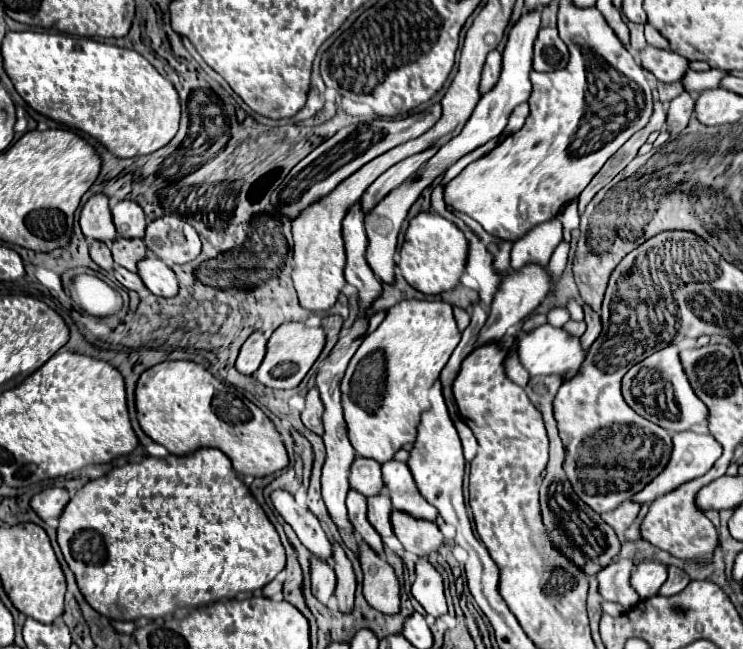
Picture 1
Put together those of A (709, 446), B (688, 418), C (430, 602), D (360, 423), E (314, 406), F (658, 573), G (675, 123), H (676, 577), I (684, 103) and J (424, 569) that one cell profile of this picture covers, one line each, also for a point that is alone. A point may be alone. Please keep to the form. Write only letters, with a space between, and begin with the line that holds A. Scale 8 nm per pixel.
A
B
C J
D
E
F
G I
H

